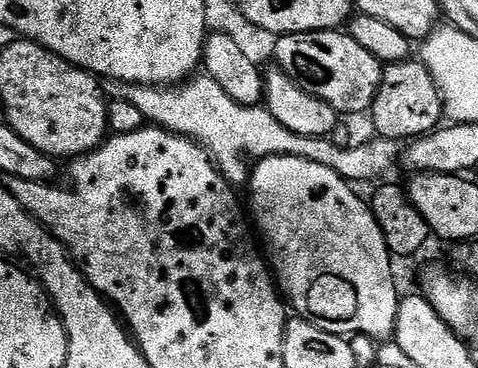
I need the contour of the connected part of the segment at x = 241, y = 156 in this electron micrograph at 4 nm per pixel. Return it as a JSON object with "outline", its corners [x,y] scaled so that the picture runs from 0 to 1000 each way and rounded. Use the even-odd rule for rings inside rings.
{"outline":[[[427,196],[397,207],[385,223],[360,234],[310,234],[232,212],[218,226],[215,242],[234,272],[266,272],[266,283],[282,283],[282,293],[299,304],[305,334],[331,342],[337,353],[354,353],[360,364],[397,375],[402,386],[414,386],[446,427],[446,443],[483,500],[519,497],[529,454],[567,424],[626,424],[634,435],[676,446],[676,457],[692,457],[692,467],[701,467],[732,500],[749,500],[747,495],[772,495],[778,484],[801,481],[822,448],[833,448],[843,418],[841,389],[818,375],[782,372],[780,386],[764,386],[757,397],[745,397],[745,391],[713,397],[688,370],[678,375],[626,370],[626,359],[609,359],[609,348],[592,348],[592,337],[584,337],[584,326],[575,326],[575,315],[567,315],[567,304],[552,285],[510,288],[483,272],[483,261],[475,261],[475,250],[467,250],[467,239],[458,239],[458,228],[450,228],[450,217],[441,217],[441,207]]]}

